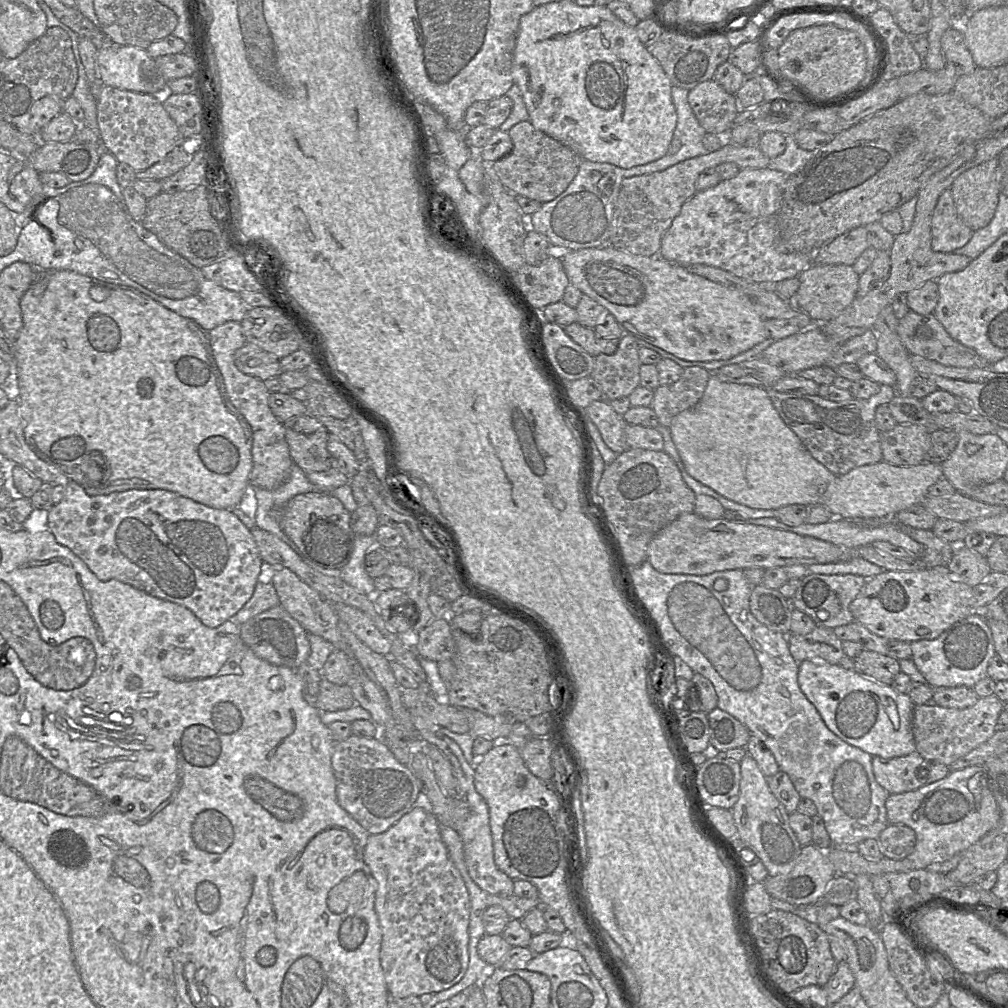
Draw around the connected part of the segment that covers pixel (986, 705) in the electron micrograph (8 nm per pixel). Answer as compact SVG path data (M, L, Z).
M993 694L979 698L973 706L965 709L945 708L938 705L915 705L912 718L912 732L916 751L924 760L937 761L949 767L952 763L987 741L995 733L995 725L1003 710L1003 704L1004 702Z

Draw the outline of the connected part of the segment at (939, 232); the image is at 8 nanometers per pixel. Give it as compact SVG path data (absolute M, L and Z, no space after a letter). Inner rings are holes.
M950 188L945 190L931 217L931 248L937 252L953 252L963 247L973 233L958 217Z

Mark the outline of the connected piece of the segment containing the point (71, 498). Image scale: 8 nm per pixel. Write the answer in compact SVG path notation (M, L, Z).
M70 480L62 500L53 505L48 513L48 527L56 541L68 547L77 555L88 568L102 581L116 579L129 584L145 593L188 608L207 627L215 628L235 615L251 598L258 576L262 570L262 563L256 542L249 528L228 509L217 509L196 502L188 497L165 489L129 489L112 492L110 494L89 495L78 483Z

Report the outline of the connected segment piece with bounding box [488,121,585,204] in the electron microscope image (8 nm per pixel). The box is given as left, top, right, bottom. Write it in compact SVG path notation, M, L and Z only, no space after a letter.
M530 121L515 124L508 134L513 143L511 152L488 165L503 186L515 195L542 204L554 200L567 189L578 173L582 160L585 160L568 146L537 130Z

